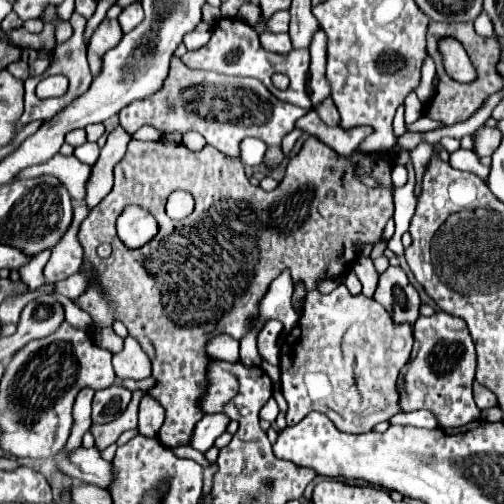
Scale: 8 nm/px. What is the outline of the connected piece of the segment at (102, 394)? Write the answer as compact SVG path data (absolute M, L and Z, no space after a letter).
M112 384L94 394L92 402L92 422L104 424L118 418L130 404L132 390L126 390L120 384Z

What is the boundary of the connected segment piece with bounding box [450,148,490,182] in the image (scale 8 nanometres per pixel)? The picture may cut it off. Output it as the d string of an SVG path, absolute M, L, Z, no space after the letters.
M456 150L452 156L450 156L450 166L456 168L456 170L464 170L464 172L472 172L476 174L480 180L488 180L488 174L490 174L490 168L488 166L482 166L478 156L472 152L472 150Z

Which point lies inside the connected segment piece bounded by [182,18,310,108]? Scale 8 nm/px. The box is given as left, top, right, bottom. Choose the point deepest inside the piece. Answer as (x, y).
(234, 49)

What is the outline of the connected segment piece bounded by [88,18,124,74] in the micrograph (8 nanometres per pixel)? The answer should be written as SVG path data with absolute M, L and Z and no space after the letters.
M104 18L100 22L100 26L96 28L96 32L90 36L88 42L88 62L90 62L90 70L92 74L100 74L102 70L102 56L114 48L120 40L122 40L122 28L116 20Z

